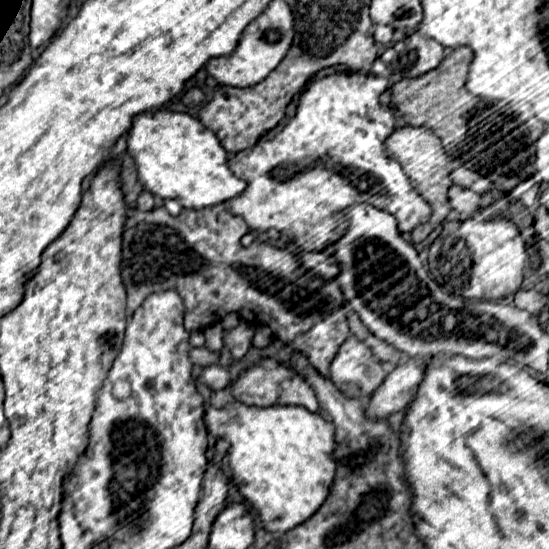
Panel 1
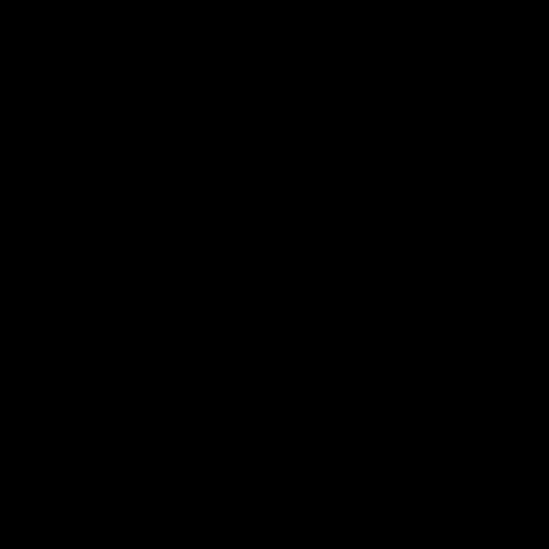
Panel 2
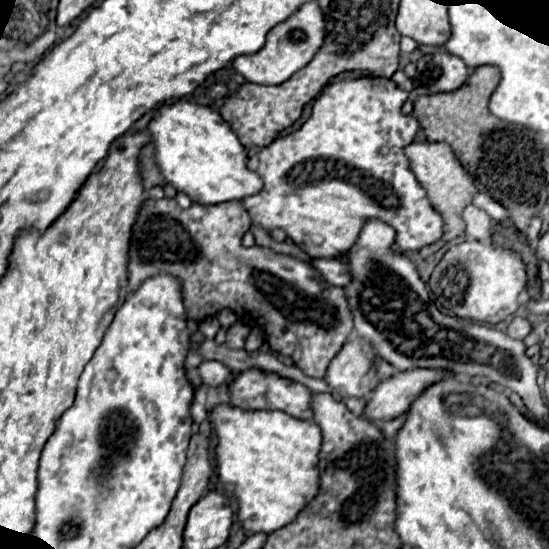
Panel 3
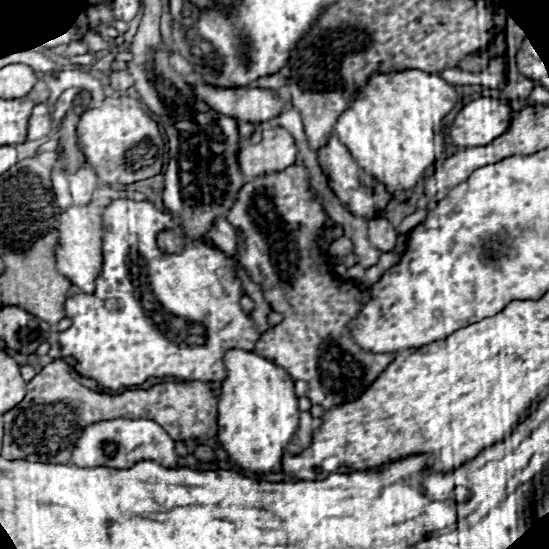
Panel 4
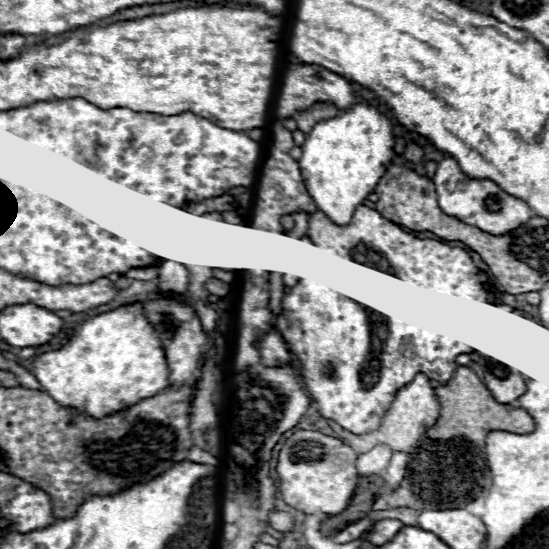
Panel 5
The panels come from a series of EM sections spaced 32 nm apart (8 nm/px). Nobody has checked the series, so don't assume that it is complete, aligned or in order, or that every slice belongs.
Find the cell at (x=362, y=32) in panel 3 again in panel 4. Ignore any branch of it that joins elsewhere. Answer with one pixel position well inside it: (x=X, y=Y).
(x=42, y=427)

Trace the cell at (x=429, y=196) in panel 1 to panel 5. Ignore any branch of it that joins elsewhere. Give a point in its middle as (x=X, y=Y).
(x=417, y=408)

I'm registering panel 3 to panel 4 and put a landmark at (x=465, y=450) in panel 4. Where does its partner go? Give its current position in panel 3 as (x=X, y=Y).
(x=16, y=255)

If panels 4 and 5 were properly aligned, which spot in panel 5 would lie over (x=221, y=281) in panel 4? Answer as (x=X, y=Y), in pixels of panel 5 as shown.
(x=302, y=310)

